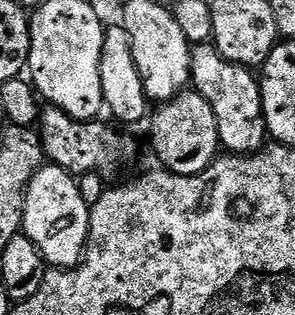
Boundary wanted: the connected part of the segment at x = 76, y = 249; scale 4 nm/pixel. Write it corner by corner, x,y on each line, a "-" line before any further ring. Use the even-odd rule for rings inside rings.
48,163
32,176
27,187
21,228
51,268
76,268
83,258
91,208
84,201
78,184
77,178
64,168

